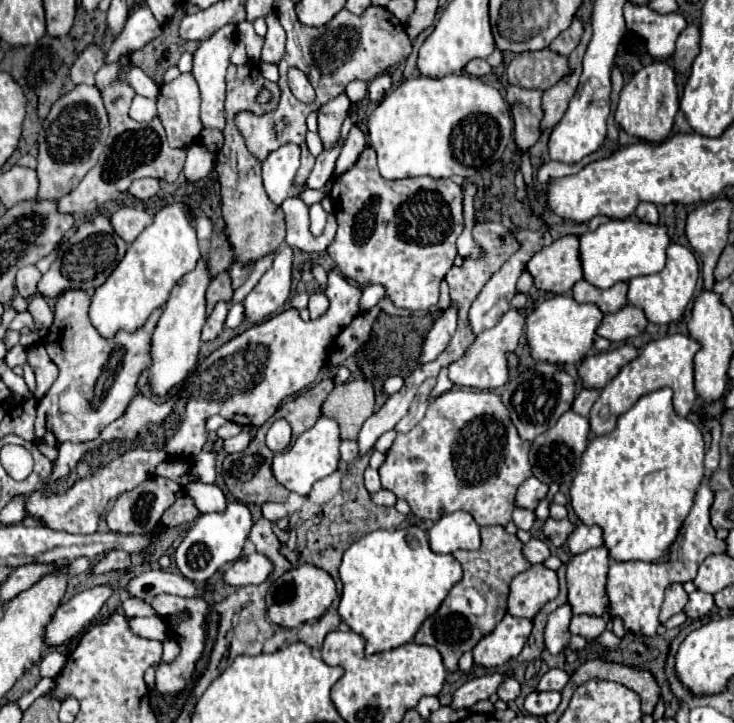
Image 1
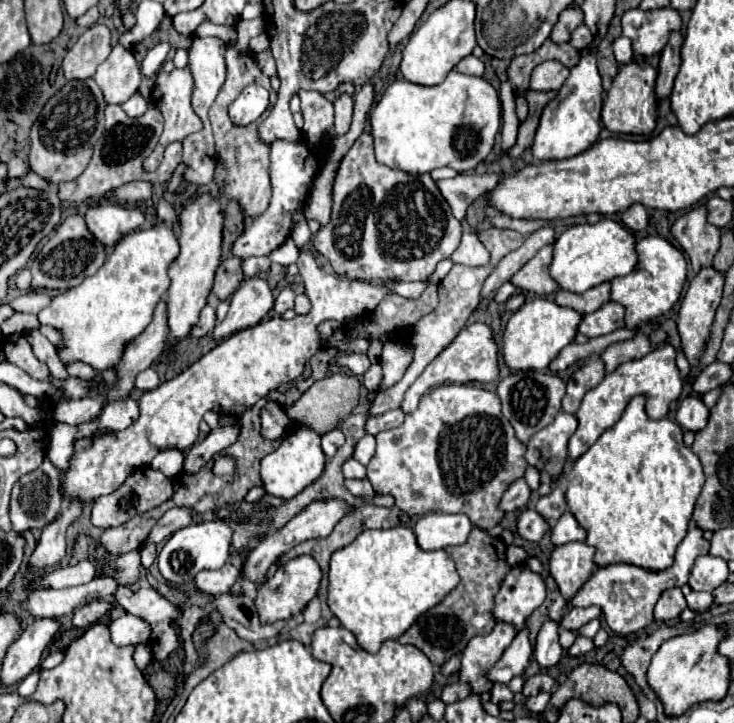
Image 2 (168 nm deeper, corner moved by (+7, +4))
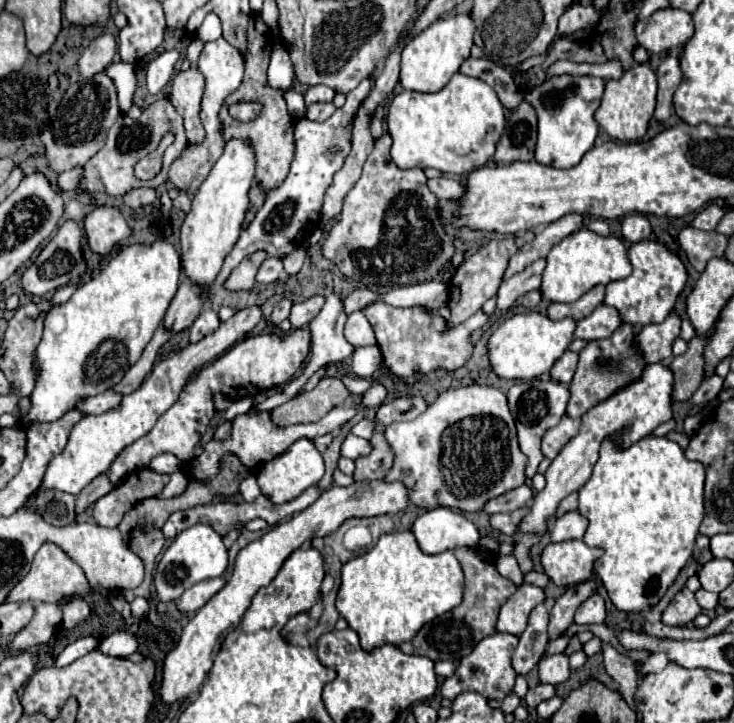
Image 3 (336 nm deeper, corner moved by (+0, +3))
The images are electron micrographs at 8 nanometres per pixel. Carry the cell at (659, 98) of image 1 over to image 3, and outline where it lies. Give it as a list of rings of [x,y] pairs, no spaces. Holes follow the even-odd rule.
[[[638,63],[628,69],[618,81],[606,81],[602,105],[596,111],[598,125],[618,141],[638,141],[646,135],[648,123],[656,107],[656,75],[648,63]]]

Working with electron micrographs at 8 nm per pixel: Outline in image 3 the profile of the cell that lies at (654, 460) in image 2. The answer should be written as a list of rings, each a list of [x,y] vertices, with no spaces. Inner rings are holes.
[[[648,435],[626,449],[620,449],[610,437],[604,439],[592,477],[578,491],[578,511],[590,521],[584,543],[604,549],[604,555],[594,563],[594,571],[602,579],[616,609],[628,613],[648,611],[662,599],[678,571],[688,563],[694,551],[698,527],[704,519],[704,479],[704,465],[688,461],[682,447],[668,437]]]

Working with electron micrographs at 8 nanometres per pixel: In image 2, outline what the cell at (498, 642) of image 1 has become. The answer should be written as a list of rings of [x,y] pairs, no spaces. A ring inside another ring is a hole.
[[[497,622],[495,628],[485,636],[475,636],[469,640],[467,648],[461,654],[461,670],[459,682],[469,684],[471,692],[483,694],[491,690],[491,680],[485,678],[493,664],[501,658],[505,648],[511,644],[517,630],[511,624]]]

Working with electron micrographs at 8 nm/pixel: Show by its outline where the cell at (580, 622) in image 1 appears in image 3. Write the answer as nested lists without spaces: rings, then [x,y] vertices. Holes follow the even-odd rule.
[[[596,593],[590,599],[586,599],[576,615],[574,615],[574,623],[578,625],[588,625],[588,623],[604,623],[606,617],[606,607],[604,607],[604,599]]]

